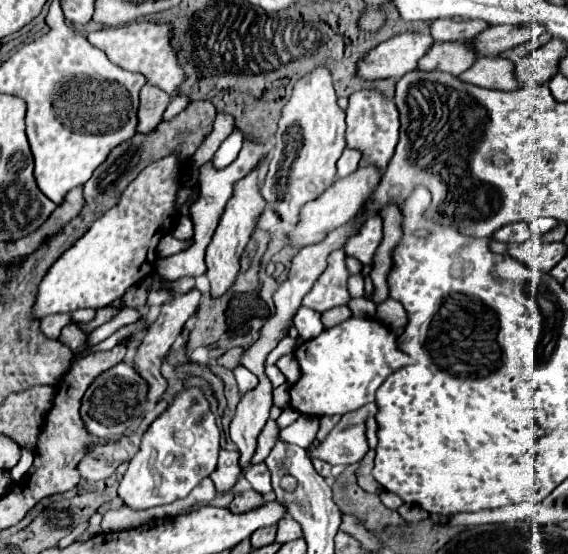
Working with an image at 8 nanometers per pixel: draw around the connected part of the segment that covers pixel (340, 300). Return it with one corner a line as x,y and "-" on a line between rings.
335,250
327,260
325,272
317,278
311,292
303,298
303,306
325,312
335,306
343,306
351,300
347,292
347,278
351,276
345,266
345,252

